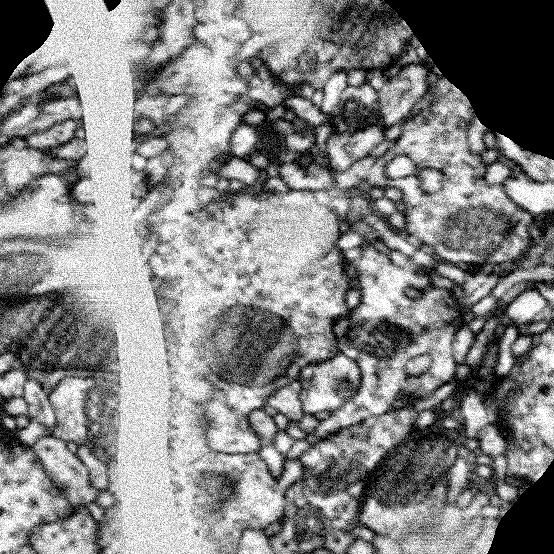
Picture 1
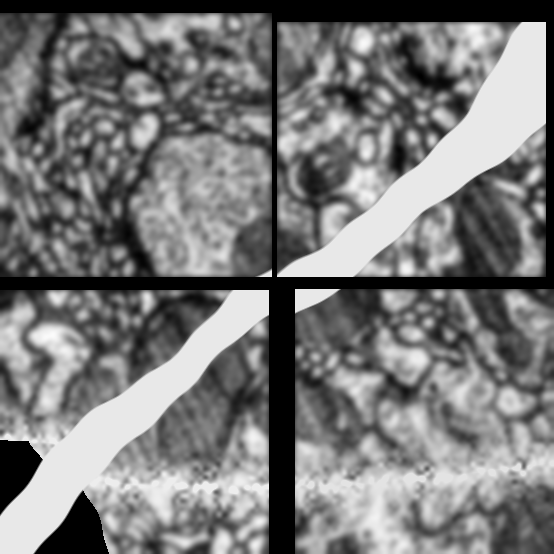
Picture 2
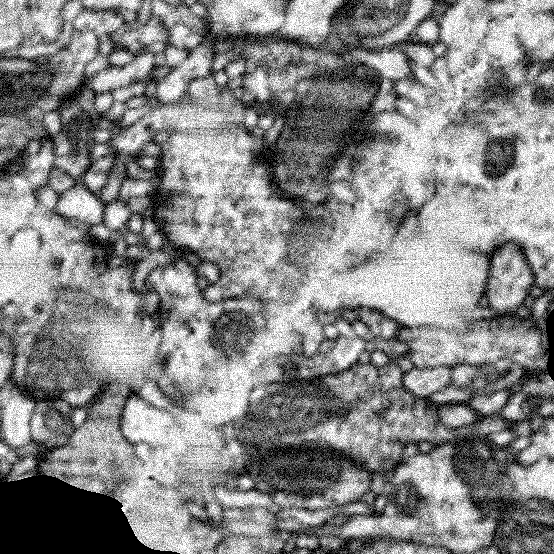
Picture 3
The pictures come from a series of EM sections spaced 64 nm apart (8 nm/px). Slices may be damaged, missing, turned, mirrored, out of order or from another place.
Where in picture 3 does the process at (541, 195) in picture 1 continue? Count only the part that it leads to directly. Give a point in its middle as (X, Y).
(15, 411)

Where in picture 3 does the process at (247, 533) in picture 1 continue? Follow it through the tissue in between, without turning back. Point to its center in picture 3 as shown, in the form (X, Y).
(422, 382)

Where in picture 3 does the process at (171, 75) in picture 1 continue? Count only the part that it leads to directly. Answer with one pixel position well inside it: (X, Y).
(103, 23)

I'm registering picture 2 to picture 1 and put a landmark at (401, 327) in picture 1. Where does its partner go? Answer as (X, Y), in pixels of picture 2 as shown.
(326, 145)

